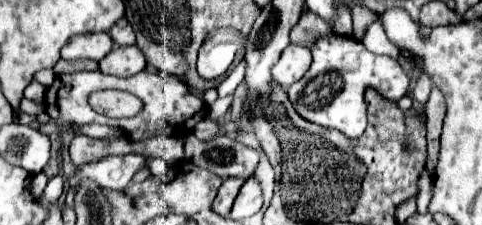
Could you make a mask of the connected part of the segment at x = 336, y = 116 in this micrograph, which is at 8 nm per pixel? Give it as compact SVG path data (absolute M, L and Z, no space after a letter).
M336 33L320 37L312 47L312 55L312 67L288 89L288 97L300 117L328 129L338 129L350 139L358 139L366 129L366 87L374 87L390 101L398 101L408 93L408 77L402 65L392 57L370 53L354 37L338 37Z

